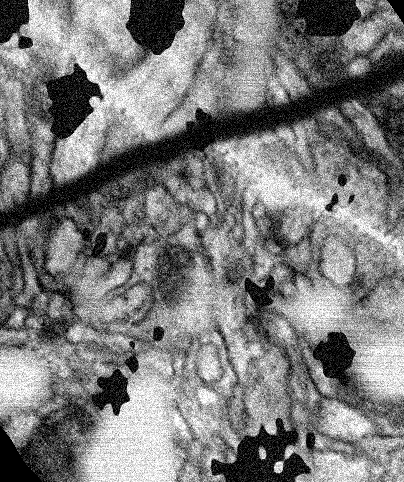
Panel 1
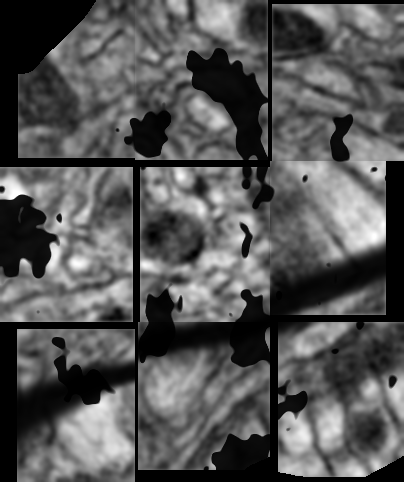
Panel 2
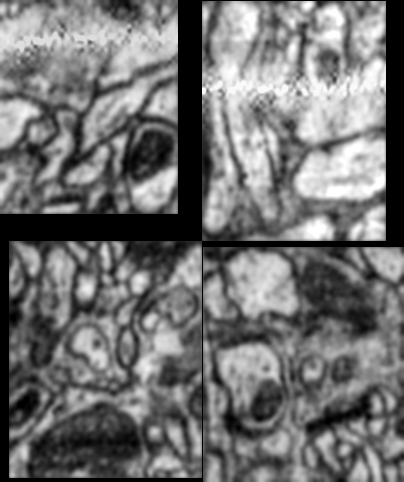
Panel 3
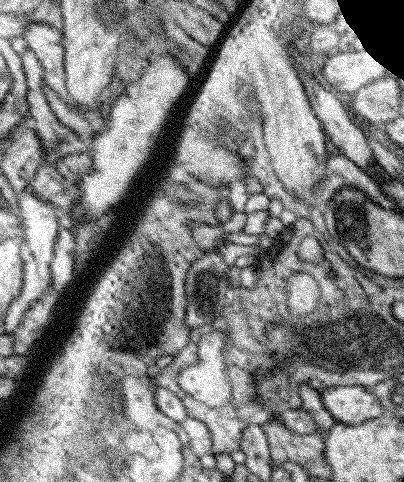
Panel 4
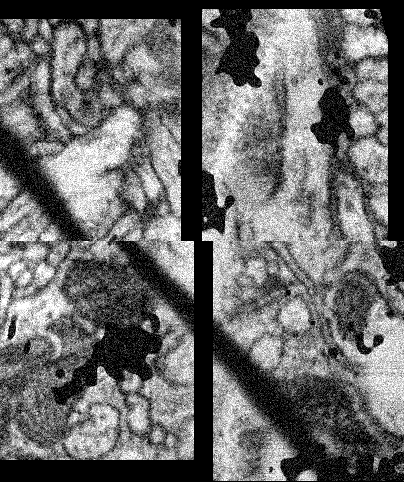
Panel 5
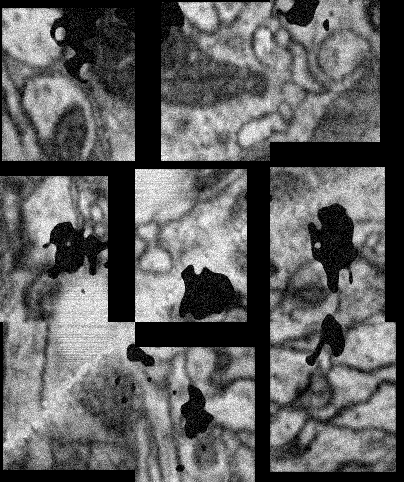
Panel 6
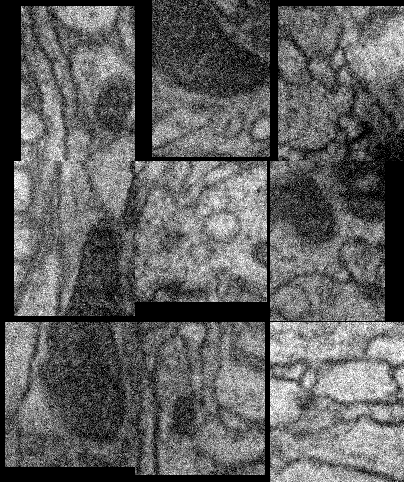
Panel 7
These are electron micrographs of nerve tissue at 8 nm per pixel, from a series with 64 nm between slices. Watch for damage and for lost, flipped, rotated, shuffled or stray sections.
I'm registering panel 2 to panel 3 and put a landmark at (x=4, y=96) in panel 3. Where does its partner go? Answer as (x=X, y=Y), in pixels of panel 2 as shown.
(x=293, y=181)

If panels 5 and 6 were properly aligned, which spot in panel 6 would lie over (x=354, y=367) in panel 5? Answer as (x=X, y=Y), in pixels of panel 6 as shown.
(x=80, y=89)

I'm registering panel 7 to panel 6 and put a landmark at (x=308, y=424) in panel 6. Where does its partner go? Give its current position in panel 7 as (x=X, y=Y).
(x=282, y=451)

